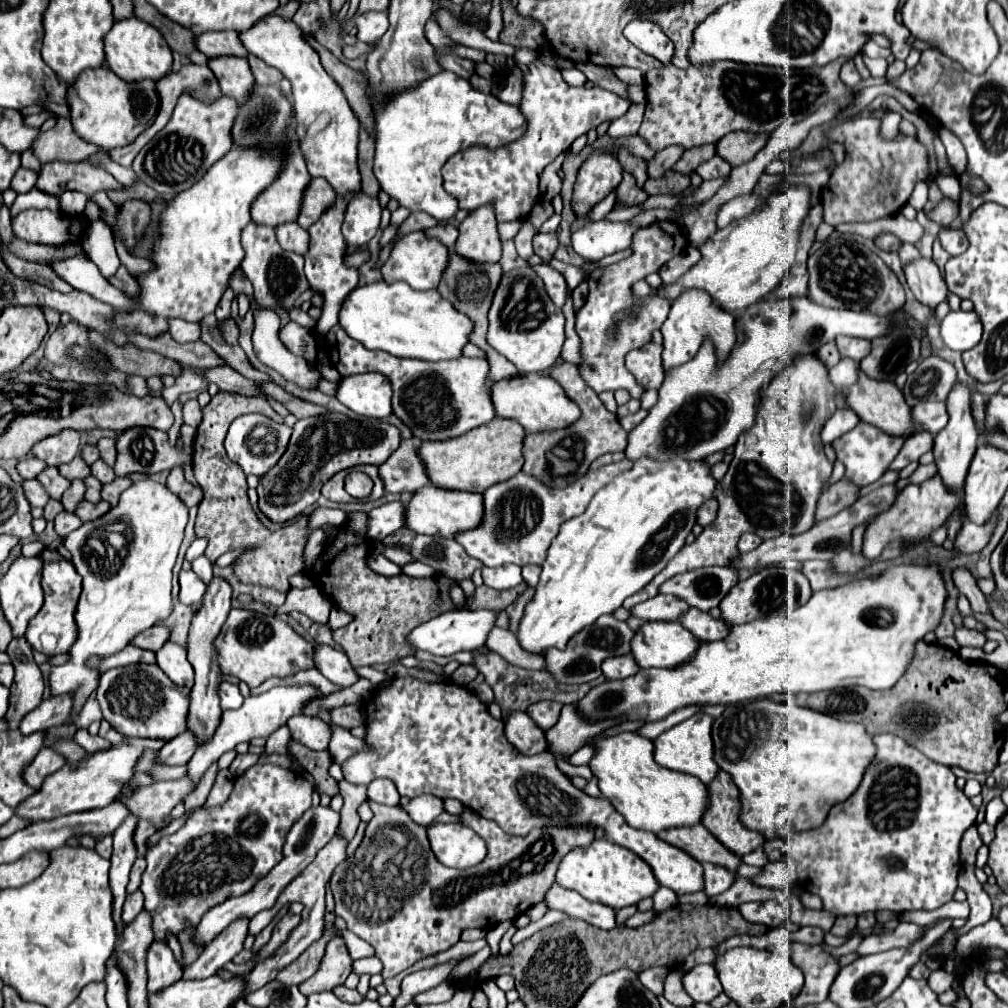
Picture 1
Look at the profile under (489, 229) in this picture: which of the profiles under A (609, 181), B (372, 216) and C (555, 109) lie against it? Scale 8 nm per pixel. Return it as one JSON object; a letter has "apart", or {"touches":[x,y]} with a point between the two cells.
{"A":"apart","B":"apart","C":{"touches":[491,211]}}

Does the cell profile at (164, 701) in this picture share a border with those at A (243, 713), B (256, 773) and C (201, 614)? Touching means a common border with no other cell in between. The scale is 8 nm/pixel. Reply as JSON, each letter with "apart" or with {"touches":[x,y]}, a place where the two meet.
{"A":"apart","B":"apart","C":{"touches":[187,709]}}

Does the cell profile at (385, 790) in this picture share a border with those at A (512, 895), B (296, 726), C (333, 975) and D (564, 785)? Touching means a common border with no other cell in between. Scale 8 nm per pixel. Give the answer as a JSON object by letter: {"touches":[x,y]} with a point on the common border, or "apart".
{"A":{"touches":[381,803]},"B":"apart","C":"apart","D":{"touches":[387,779]}}

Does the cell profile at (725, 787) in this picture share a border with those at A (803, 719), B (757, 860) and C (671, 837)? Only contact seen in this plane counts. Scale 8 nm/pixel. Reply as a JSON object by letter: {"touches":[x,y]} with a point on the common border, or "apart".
{"A":{"touches":[739,805]},"B":{"touches":[749,852]},"C":{"touches":[720,842]}}

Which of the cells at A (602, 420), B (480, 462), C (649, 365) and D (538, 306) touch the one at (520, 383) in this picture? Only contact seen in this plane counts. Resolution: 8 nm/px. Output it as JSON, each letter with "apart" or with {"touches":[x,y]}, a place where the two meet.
{"A":{"touches":[568,398]},"B":{"touches":[514,420]},"C":"apart","D":{"touches":[533,372]}}

